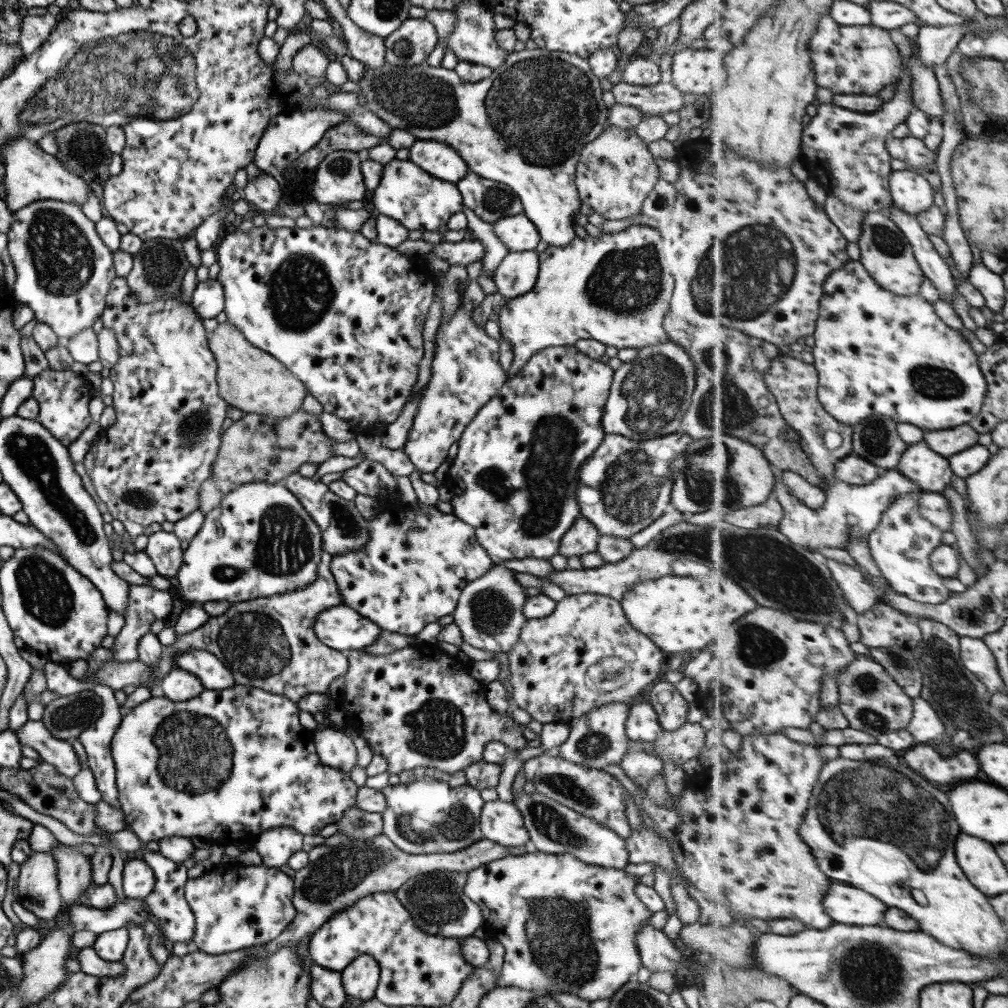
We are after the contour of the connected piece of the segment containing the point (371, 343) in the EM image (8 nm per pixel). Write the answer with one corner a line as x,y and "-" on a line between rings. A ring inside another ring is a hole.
262,225
249,229
249,232
237,230
223,237
223,239
219,242
219,245
215,248
215,254
216,264
219,266
216,280
222,286
224,299
222,311
225,313
228,324
235,326
237,330
241,332
241,335
245,338
245,340
247,340
252,346
255,346
257,349
261,349
267,354
275,357
275,359
281,362
281,364
285,366
287,370
290,370
290,373
293,374
297,380
300,380
303,383
303,386
306,388
306,392
311,394
311,396
318,401
318,404
321,406
323,412
333,414
333,416
337,416
341,418
341,420
348,423
348,426
357,426
357,428
369,428
369,426
373,426
373,424
377,424
377,422
381,422
381,424
385,426
385,424
391,424
397,418
397,416
399,416
399,414
402,412
405,399
407,399
407,395
409,395
411,392
412,386
415,384
417,379
417,364
419,364
419,360
423,358
422,327
425,319
427,318
427,310
431,305
433,297
435,296
435,290
438,289
438,287
434,284
433,274
430,272
430,268
422,258
411,258
408,255
402,255
390,246
379,244
375,240
368,240
359,231
347,231
339,228
325,228
322,225
314,226
312,228
299,228
295,226
292,228
270,228
267,227
267,225

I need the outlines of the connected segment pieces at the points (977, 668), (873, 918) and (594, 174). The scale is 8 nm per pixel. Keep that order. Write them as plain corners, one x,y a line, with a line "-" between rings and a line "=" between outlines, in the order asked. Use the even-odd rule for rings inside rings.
961,637
960,649
963,664
971,669
971,672
975,673
992,693
1001,692
1006,688
995,654
984,639
=
831,884
824,901
827,914
837,923
873,926
879,924
887,912
885,902
845,884
=
608,125
581,149
575,163
575,186
580,202
587,204
604,220
635,217
657,179
654,158
632,125
631,129

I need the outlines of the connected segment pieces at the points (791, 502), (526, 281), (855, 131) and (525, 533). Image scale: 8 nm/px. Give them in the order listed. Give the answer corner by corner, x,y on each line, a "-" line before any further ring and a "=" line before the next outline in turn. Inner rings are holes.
888,469
882,471
877,480
865,486
852,485
834,478
824,490
825,505
813,509
805,506
797,496
789,492
789,488
781,482
781,474
776,480
778,481
774,495
784,508
784,517
779,530
798,546
805,549
817,549
816,552
822,552
824,548
847,549
851,540
861,540
879,526
883,512
889,509
897,497
917,490
924,492
898,469
=
534,250
509,251
492,274
498,296
512,300
533,288
538,274
538,254
=
893,29
890,33
904,57
903,77
894,97
890,101
884,101
880,109
872,113
849,110
833,102
822,103
805,127
801,143
800,160
807,168
809,176
817,180
826,194
833,194
843,204
869,213
881,211
894,204
890,189
890,178
894,171
891,168
892,154
888,150
887,140
889,133
909,122
914,110
909,57
913,57
915,51
920,52
917,38
912,40
899,29
=
573,345
555,346
549,349
537,350
525,362
525,366
523,366
523,370
519,374
506,378
503,386
497,390
496,396
491,398
463,429
461,436
457,439
457,452
448,465
448,471
446,473
447,482
445,486
451,495
448,503
451,505
452,513
459,520
462,520
465,524
473,528
474,539
485,550
487,556
493,561
493,564
501,565
503,561
522,559
523,557
547,560
553,554
557,554
559,542
563,534
573,524
573,521
580,516
578,504
575,502
575,496
578,490
577,469
585,461
585,458
589,457
597,449
601,439
604,437
601,426
601,415
604,414
603,406
608,396
613,371
609,365
580,353

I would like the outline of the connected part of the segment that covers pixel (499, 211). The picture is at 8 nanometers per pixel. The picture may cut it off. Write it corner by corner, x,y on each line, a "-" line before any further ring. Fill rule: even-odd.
473,172
460,178
455,186
459,190
463,206
473,210
475,216
485,222
522,213
522,204
509,186
481,178

